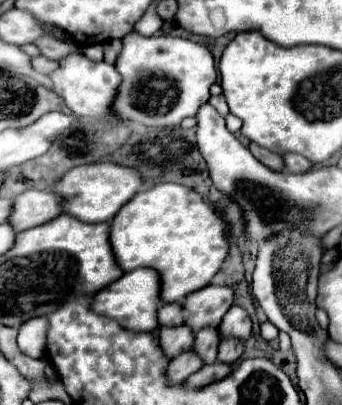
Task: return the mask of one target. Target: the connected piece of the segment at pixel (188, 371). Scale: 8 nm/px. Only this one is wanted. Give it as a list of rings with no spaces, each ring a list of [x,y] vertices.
[[[187,350],[171,360],[167,368],[167,378],[173,382],[181,382],[187,380],[187,376],[197,372],[199,368],[203,368],[203,360],[195,354],[195,350]]]

